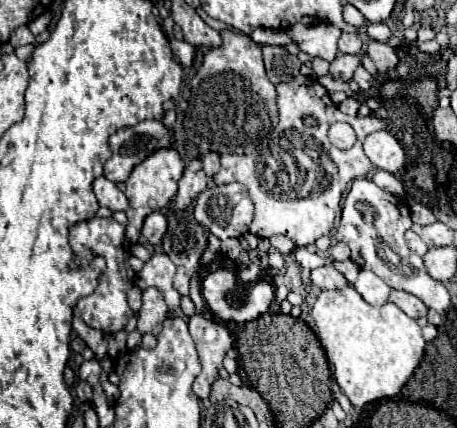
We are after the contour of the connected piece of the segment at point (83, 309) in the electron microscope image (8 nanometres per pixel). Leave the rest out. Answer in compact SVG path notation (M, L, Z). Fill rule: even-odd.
M91 218L91 220L79 222L77 226L71 228L69 240L71 240L71 246L73 246L77 258L91 258L91 252L97 252L107 262L107 268L99 278L99 286L95 288L93 294L89 294L77 302L77 306L73 308L73 314L79 316L87 326L91 326L95 330L115 334L117 330L125 328L129 316L133 314L131 308L127 306L127 292L135 284L135 272L129 264L131 250L129 250L127 238L125 238L125 226L115 222L113 218Z

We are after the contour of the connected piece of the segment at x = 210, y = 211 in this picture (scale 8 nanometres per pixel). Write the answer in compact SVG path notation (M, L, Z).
M243 184L203 190L195 200L195 220L217 238L239 238L253 220L253 202Z

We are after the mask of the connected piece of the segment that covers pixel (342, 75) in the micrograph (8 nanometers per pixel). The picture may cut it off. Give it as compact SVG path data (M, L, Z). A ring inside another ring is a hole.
M337 54L337 58L331 62L331 76L335 80L343 80L349 82L353 78L355 68L359 66L359 56L351 56L351 54Z

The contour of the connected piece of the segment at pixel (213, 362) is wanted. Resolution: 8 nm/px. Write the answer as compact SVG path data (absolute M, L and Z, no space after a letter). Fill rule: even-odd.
M201 314L189 318L189 332L197 344L201 371L195 379L192 389L194 394L204 400L209 397L211 386L219 376L219 369L223 366L223 356L227 348L231 348L229 332Z

